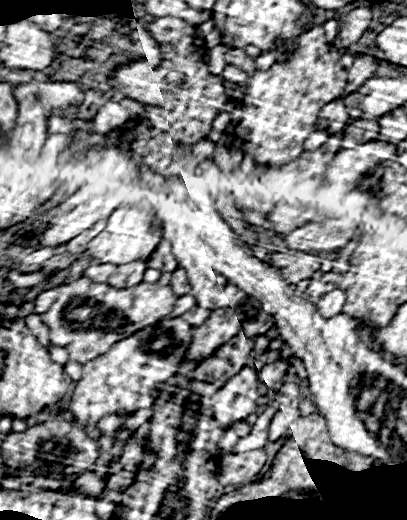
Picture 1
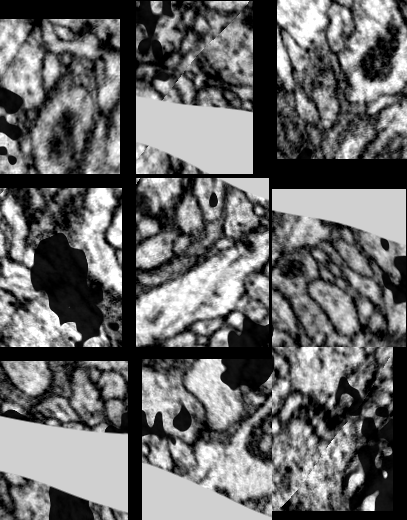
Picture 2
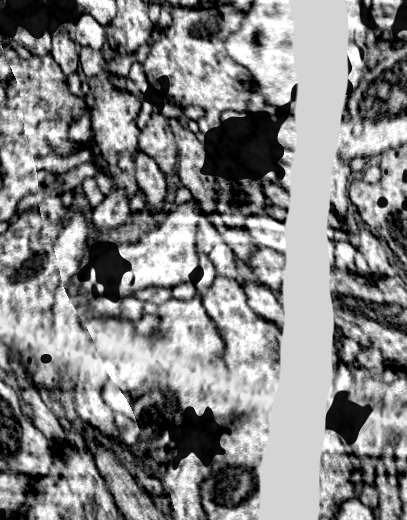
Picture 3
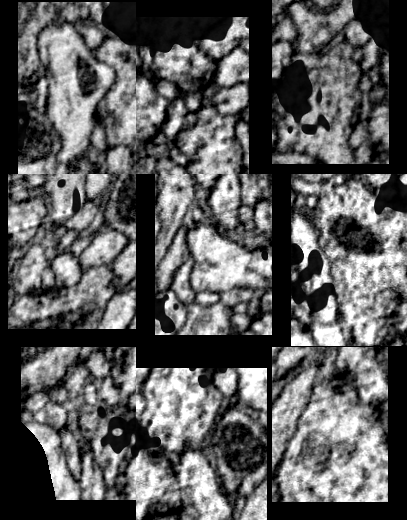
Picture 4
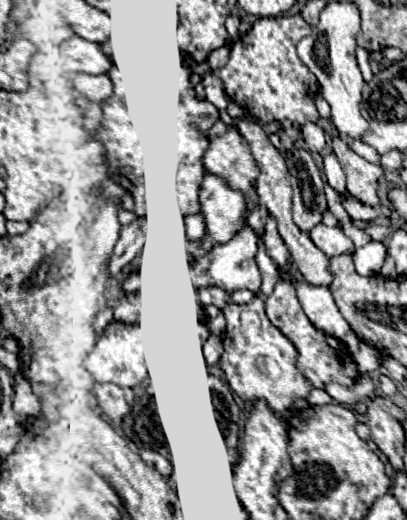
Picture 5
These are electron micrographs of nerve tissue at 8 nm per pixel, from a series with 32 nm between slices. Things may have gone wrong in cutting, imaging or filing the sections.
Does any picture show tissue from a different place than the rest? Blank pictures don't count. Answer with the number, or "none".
none

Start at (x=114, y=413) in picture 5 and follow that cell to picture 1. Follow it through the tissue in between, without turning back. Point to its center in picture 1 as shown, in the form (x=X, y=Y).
(x=77, y=245)

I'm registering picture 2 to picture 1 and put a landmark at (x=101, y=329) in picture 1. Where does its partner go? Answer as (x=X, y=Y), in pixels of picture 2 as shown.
(x=395, y=48)

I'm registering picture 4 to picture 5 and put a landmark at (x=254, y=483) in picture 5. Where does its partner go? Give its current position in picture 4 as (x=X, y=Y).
(x=212, y=517)

